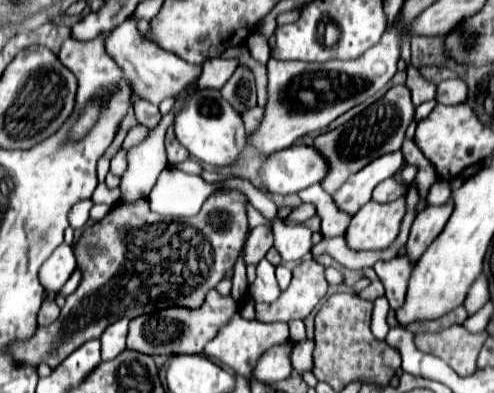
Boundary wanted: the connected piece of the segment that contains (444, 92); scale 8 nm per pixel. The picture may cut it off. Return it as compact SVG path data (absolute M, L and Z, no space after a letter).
M446 79L436 87L436 103L442 105L458 105L464 103L468 87L464 87L462 79Z

